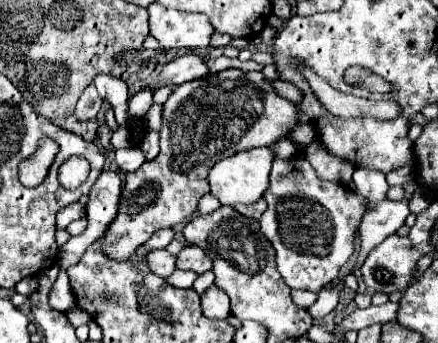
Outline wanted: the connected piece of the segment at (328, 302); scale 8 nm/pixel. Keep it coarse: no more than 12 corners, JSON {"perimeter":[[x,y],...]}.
{"perimeter":[[342,280],[330,292],[322,290],[308,309],[311,316],[322,318],[335,309]]}

